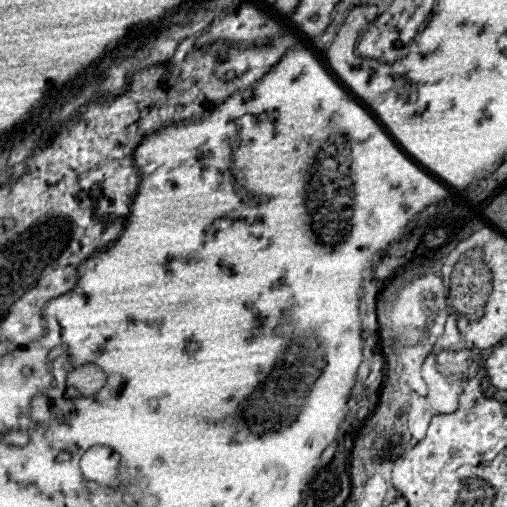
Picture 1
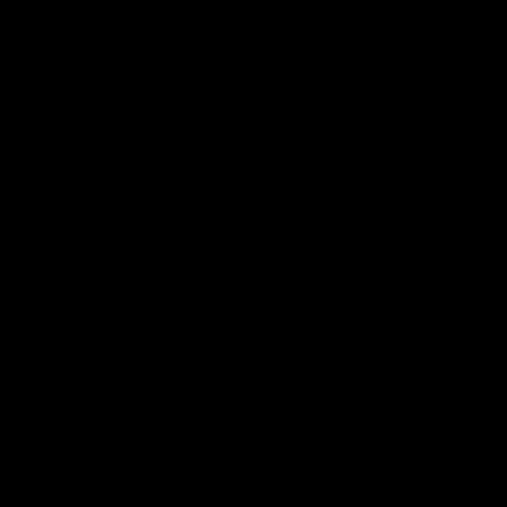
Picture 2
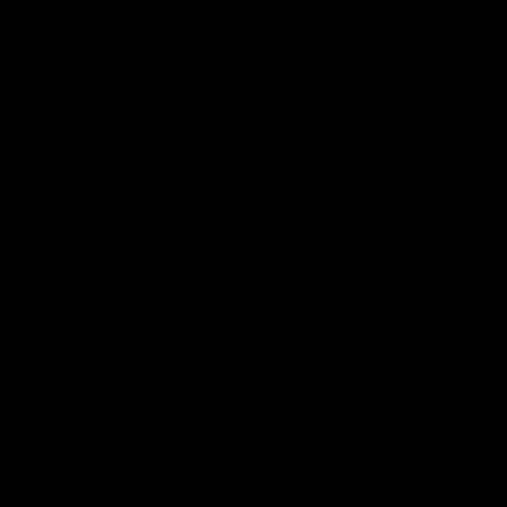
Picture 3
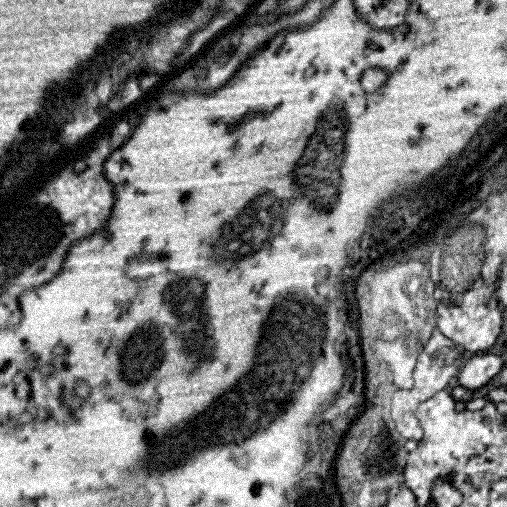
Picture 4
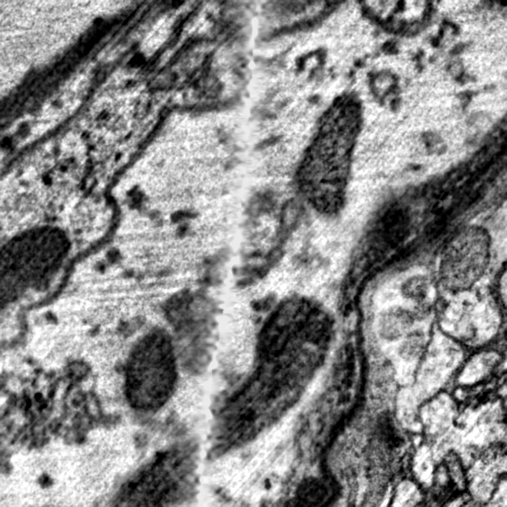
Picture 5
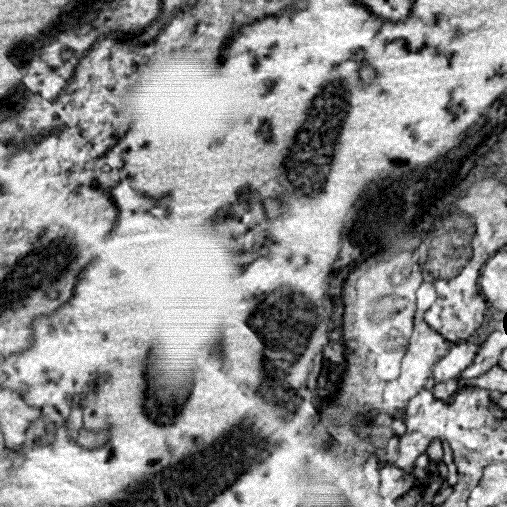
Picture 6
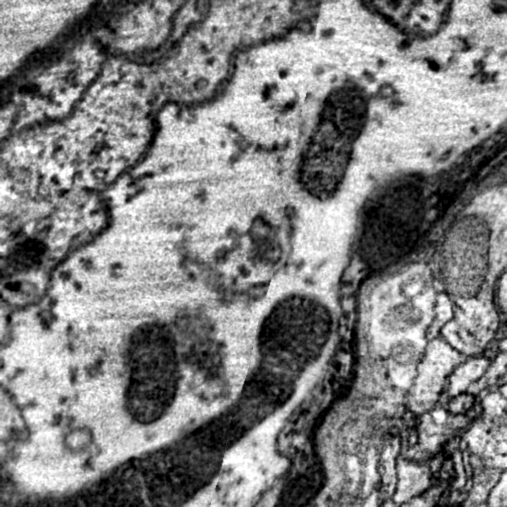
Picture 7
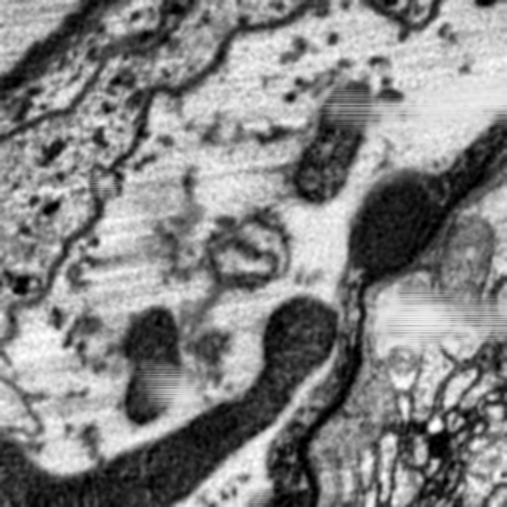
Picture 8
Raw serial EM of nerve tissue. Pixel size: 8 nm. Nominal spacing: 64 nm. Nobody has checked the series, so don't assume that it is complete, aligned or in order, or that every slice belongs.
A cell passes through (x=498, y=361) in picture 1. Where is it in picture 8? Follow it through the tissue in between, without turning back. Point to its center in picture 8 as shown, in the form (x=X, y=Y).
(x=460, y=383)

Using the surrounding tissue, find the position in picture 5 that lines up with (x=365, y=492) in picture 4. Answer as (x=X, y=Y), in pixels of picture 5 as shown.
(x=365, y=481)

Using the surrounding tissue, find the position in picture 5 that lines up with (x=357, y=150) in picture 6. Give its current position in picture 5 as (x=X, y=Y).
(x=372, y=158)

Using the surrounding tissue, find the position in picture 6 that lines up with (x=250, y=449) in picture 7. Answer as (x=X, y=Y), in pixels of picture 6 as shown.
(x=263, y=481)

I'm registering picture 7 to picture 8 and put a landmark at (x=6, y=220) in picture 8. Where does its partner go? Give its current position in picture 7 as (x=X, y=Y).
(x=4, y=226)

